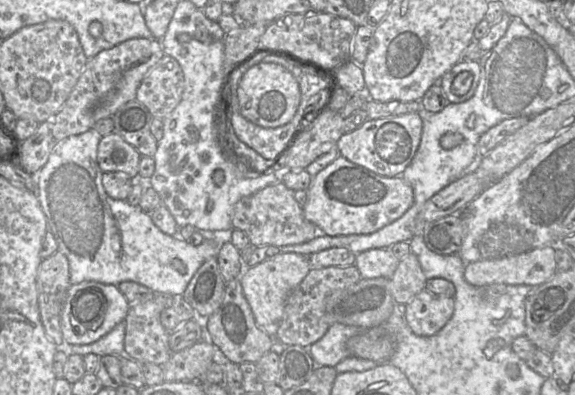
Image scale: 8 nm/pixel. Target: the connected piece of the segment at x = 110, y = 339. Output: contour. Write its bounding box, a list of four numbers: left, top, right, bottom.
[63,320,126,357]

